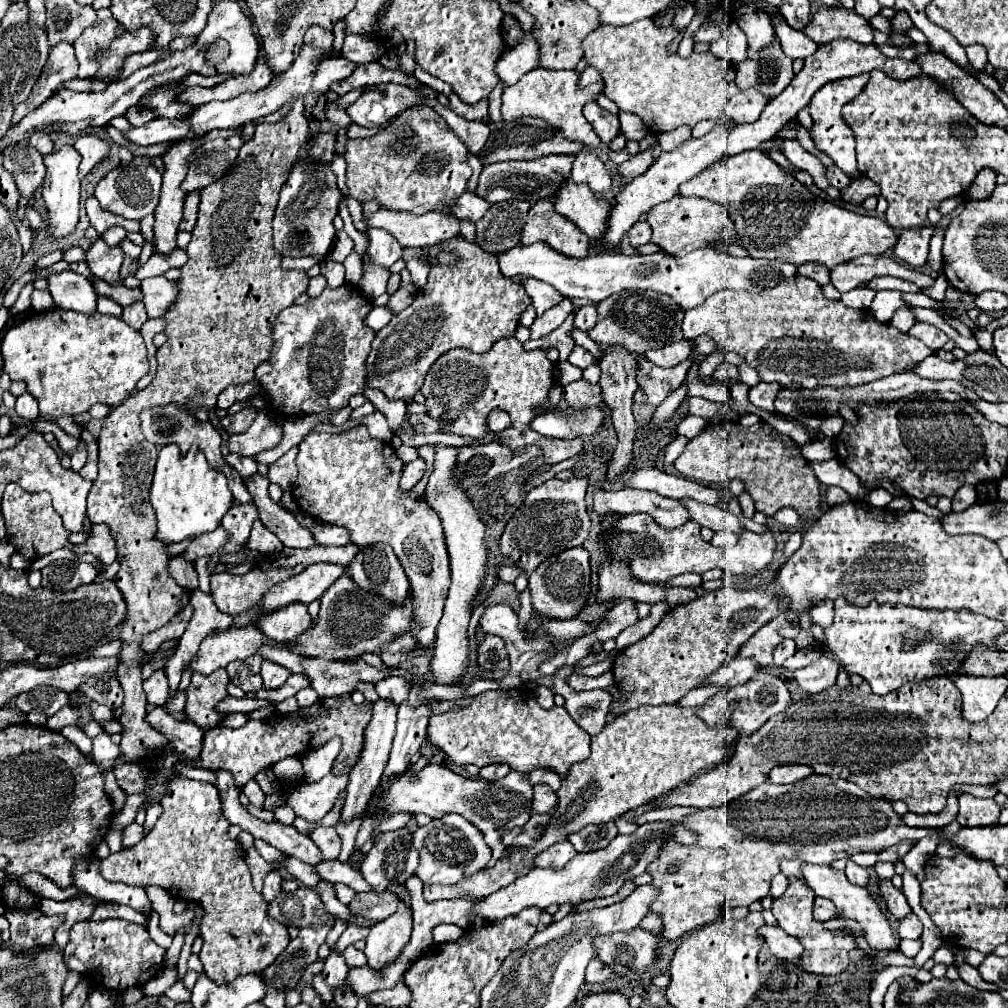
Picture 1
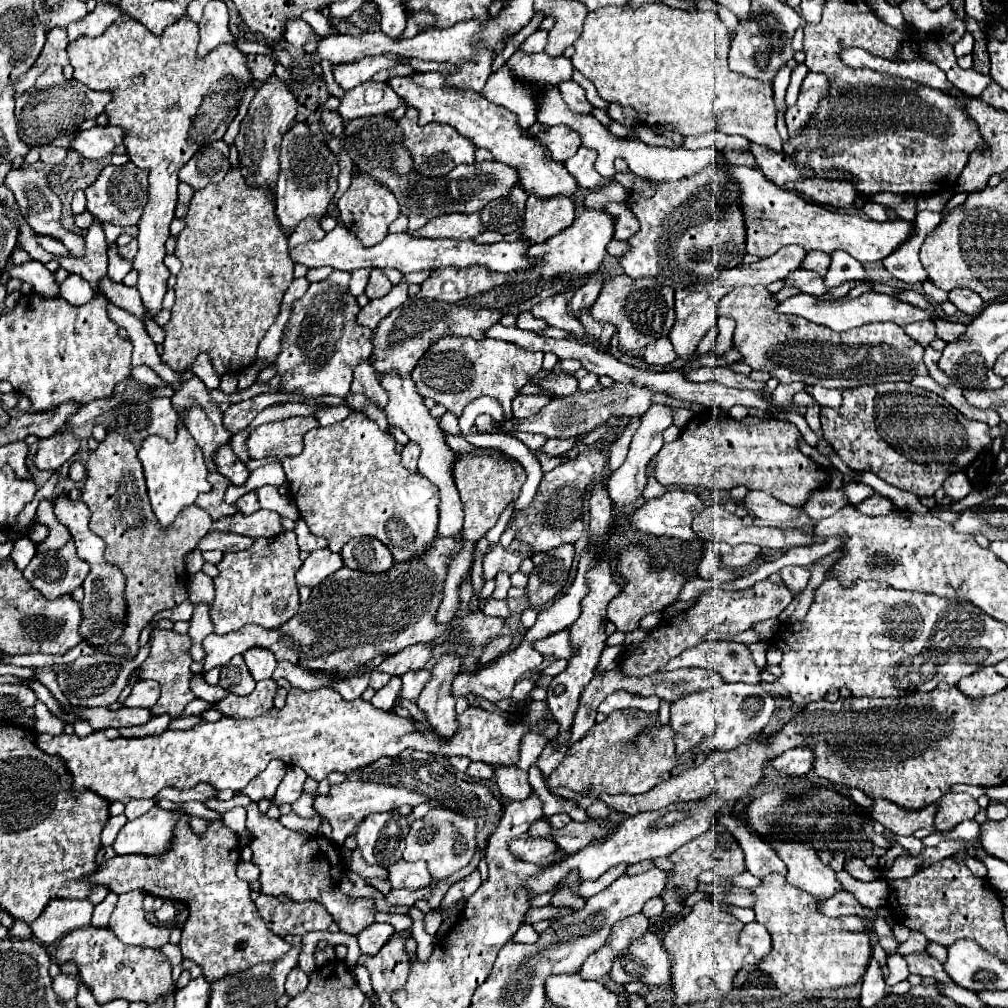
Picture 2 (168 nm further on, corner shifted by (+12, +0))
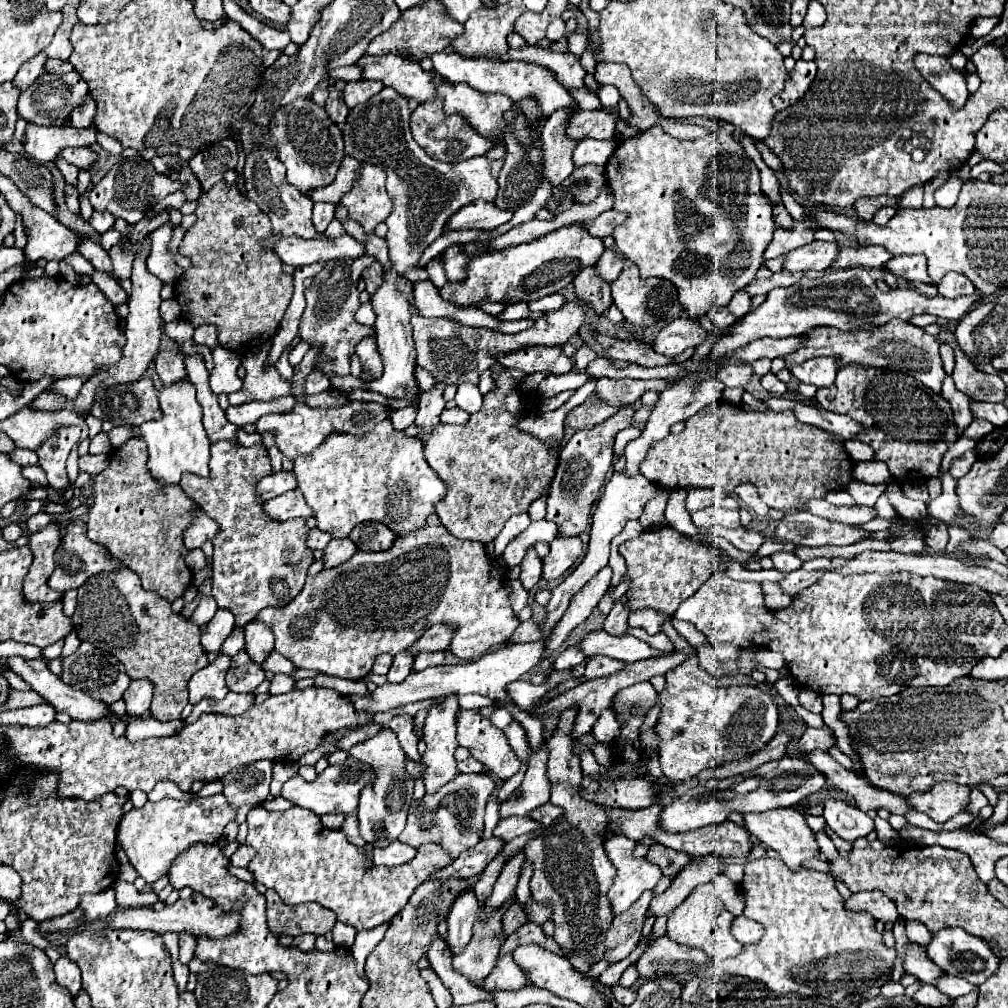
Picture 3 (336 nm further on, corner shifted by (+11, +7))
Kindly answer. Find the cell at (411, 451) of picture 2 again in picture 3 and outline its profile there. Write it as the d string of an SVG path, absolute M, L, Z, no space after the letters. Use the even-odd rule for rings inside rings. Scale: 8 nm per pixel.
M436 380L436 384L432 386L432 390L428 390L428 392L422 392L420 394L420 408L418 408L418 418L416 418L416 426L420 426L420 428L424 428L426 430L426 434L422 434L422 436L418 436L422 442L430 436L430 432L438 426L438 416L440 416L440 412L444 410L444 406L446 406L446 400L444 400L444 388L446 388L446 384L444 382L440 382L440 380Z

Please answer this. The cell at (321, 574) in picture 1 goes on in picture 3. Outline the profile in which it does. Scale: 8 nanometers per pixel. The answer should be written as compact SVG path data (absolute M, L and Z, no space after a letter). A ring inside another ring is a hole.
M340 538L332 540L328 548L324 550L324 568L334 568L338 564L344 564L358 552L356 544L350 538Z

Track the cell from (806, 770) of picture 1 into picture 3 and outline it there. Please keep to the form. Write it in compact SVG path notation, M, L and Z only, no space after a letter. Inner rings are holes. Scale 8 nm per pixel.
M806 728L806 732L802 734L800 742L798 742L798 748L802 752L810 752L810 750L830 750L832 746L836 744L836 738L832 734L830 728Z

